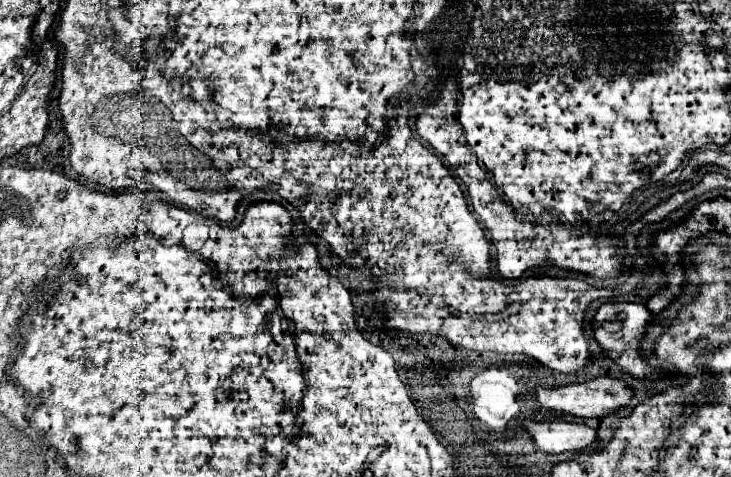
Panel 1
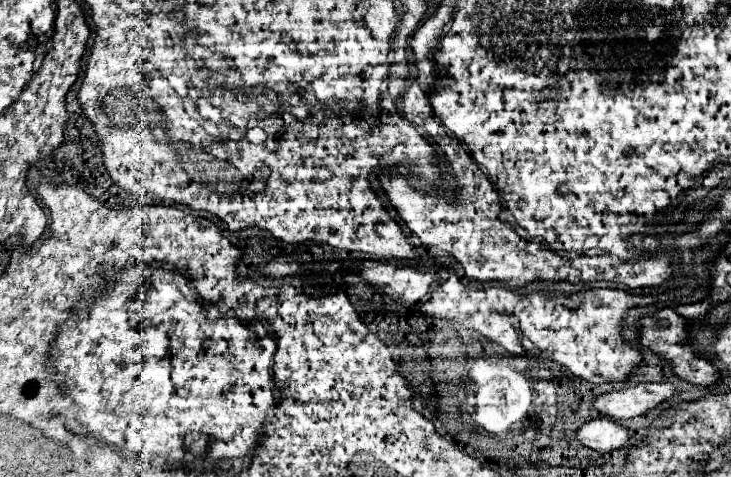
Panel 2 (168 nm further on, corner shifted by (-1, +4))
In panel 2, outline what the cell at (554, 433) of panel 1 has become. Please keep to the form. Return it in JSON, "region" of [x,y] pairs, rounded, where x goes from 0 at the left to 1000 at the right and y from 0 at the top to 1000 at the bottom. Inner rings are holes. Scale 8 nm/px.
{"region":[[[832,876],[804,881],[796,893],[791,893],[785,910],[796,935],[818,948],[834,948],[859,927],[856,897],[843,885],[834,885]]]}

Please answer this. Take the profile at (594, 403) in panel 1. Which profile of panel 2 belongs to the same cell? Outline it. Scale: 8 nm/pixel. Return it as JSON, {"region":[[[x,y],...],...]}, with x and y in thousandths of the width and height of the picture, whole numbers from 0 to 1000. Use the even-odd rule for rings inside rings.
{"region":[[[865,805],[862,813],[837,818],[813,834],[813,855],[834,881],[878,872],[897,847],[922,826],[922,805]]]}

